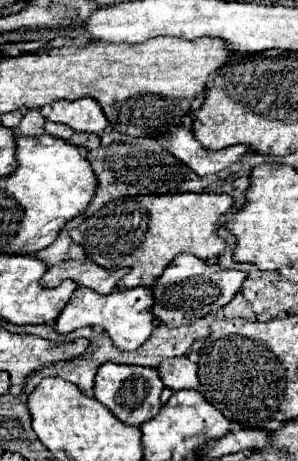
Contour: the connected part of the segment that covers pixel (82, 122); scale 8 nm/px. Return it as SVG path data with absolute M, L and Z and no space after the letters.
M83 97L83 99L75 99L75 101L59 99L59 101L45 105L39 111L47 121L69 125L71 129L81 131L81 133L99 135L109 125L107 117L103 115L101 105L95 103L95 99L91 99L91 97Z

